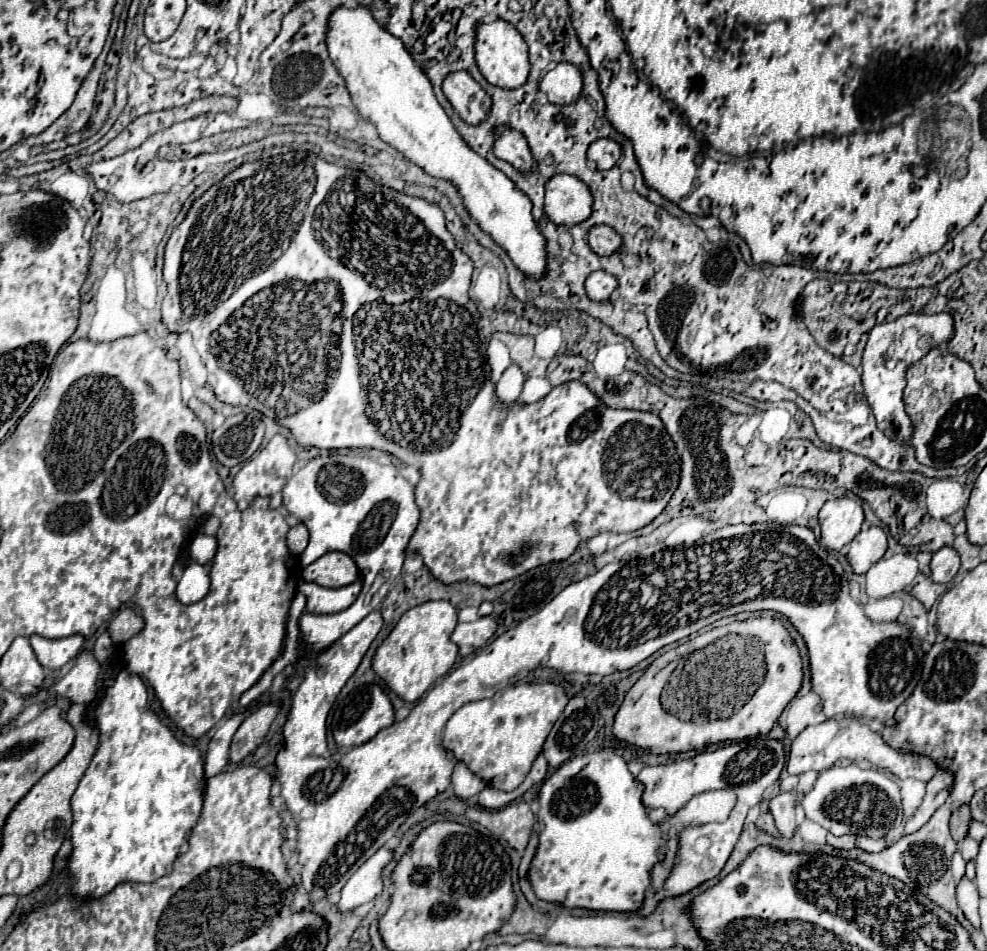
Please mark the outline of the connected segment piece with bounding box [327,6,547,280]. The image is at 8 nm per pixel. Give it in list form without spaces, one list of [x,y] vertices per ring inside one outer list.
[[[341,6],[331,14],[327,48],[335,68],[347,84],[359,116],[375,124],[379,138],[417,164],[425,174],[449,180],[459,190],[471,220],[509,254],[525,278],[541,280],[547,272],[547,248],[545,236],[533,220],[529,196],[467,146],[443,106],[437,102],[423,68],[413,60],[403,42],[379,26],[369,8]]]

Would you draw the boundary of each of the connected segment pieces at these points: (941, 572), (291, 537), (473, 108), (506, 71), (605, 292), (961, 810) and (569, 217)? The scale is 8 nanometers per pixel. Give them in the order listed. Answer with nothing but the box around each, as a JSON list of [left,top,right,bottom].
[[931,548,961,584],[287,523,309,555],[443,70,491,126],[475,20,531,88],[585,270,617,302],[951,804,971,842],[545,174,593,226]]

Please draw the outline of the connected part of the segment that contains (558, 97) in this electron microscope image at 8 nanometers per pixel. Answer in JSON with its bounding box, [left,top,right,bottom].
[539,62,583,104]

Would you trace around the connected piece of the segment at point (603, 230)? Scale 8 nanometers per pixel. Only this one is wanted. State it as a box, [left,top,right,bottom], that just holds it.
[589,226,623,256]

